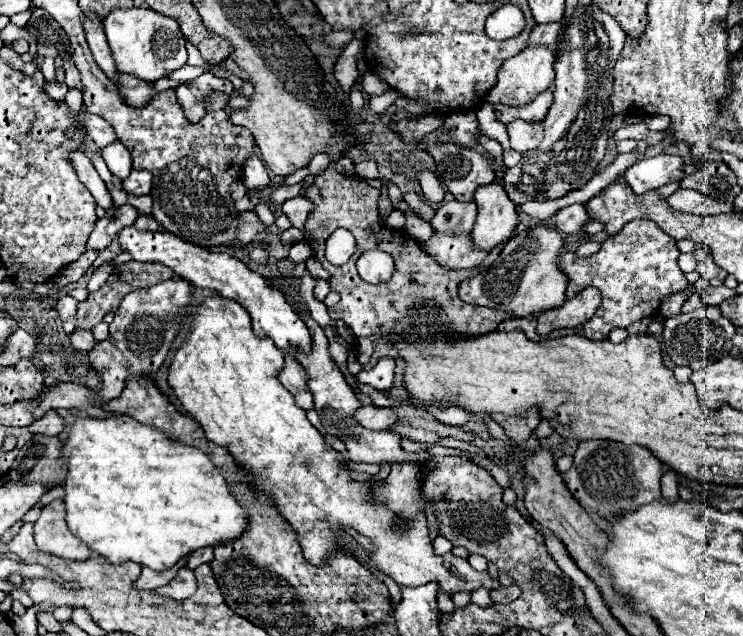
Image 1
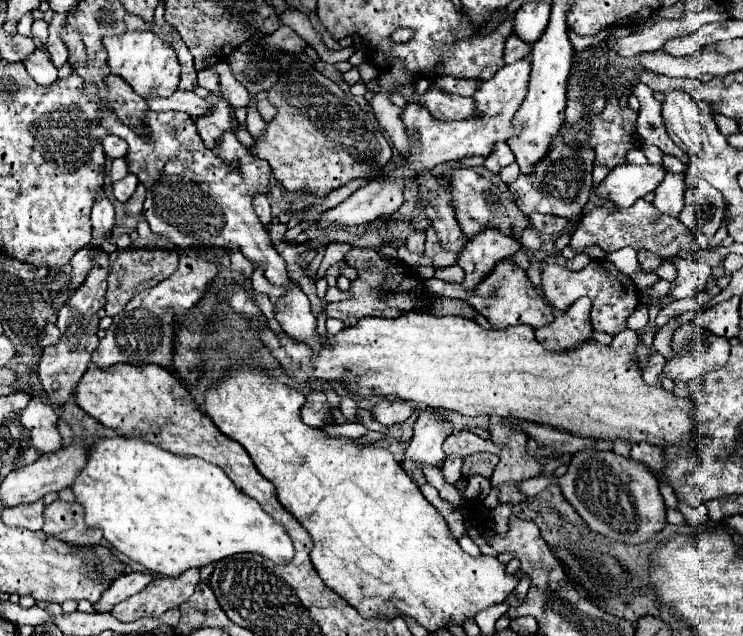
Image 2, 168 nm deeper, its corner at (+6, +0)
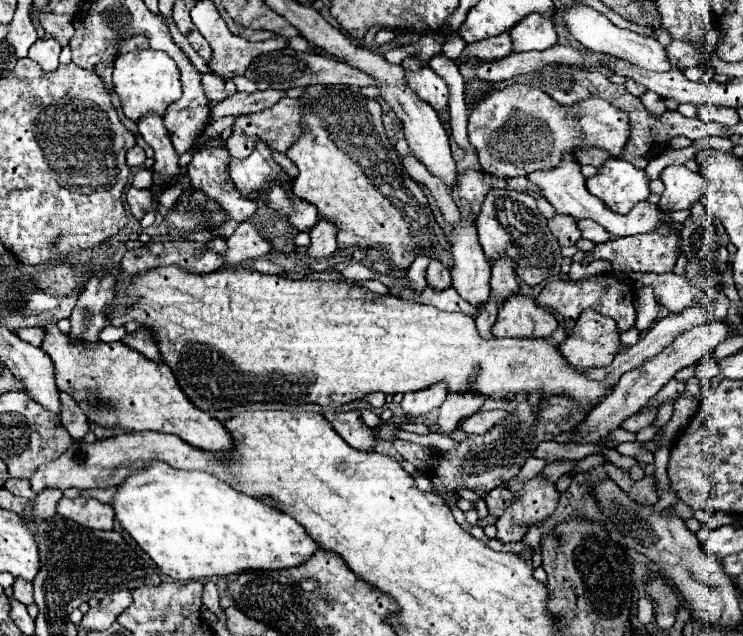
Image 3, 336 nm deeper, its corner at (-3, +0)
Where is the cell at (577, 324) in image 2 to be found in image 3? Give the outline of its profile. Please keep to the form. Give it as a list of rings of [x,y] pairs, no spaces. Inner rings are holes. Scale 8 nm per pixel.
[[[585,310],[573,328],[573,334],[559,346],[559,352],[573,368],[603,368],[613,362],[619,344],[615,320]]]

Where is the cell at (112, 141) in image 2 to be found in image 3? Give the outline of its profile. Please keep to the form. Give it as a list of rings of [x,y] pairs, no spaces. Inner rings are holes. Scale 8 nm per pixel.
[[[133,146],[133,148],[127,152],[127,164],[129,164],[131,168],[139,168],[139,166],[143,166],[143,162],[145,162],[145,152],[143,152],[143,148],[141,148],[141,146]]]

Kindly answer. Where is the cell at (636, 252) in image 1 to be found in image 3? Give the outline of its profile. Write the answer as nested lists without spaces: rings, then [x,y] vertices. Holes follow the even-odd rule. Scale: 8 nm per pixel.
[[[597,274],[591,276],[589,280],[583,282],[561,282],[561,280],[551,280],[541,294],[537,296],[537,306],[543,308],[551,308],[555,312],[559,312],[565,320],[565,330],[569,334],[569,328],[573,328],[577,316],[585,310],[585,308],[593,308],[595,312],[603,314],[603,316],[611,316],[617,322],[619,332],[629,330],[635,324],[635,306],[633,306],[633,288],[629,284],[619,282],[615,276],[611,274]]]

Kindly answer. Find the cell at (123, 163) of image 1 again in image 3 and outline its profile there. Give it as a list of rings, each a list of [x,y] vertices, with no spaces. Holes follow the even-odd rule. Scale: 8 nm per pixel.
[[[139,170],[133,176],[133,186],[135,188],[151,188],[153,186],[153,172],[151,170]]]

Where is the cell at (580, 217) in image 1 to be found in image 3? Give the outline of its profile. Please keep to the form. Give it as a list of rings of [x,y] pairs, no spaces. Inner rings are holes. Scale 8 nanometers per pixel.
[[[555,216],[549,220],[549,228],[561,246],[575,246],[577,240],[581,240],[581,230],[569,216]]]

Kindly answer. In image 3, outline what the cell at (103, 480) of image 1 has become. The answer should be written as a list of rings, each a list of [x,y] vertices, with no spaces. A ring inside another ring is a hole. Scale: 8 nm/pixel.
[[[153,460],[145,468],[137,464],[133,474],[119,486],[111,504],[117,522],[135,538],[135,542],[151,556],[163,574],[175,580],[201,580],[211,576],[229,576],[247,570],[283,570],[303,564],[319,544],[289,514],[275,510],[261,500],[239,494],[217,476],[199,470],[175,470],[161,460]]]

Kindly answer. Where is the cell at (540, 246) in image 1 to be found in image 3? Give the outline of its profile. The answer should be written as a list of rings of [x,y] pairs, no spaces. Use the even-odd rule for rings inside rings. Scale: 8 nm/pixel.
[[[511,296],[499,306],[497,322],[491,332],[495,338],[549,338],[557,328],[557,320],[545,308],[539,308],[527,296]]]

